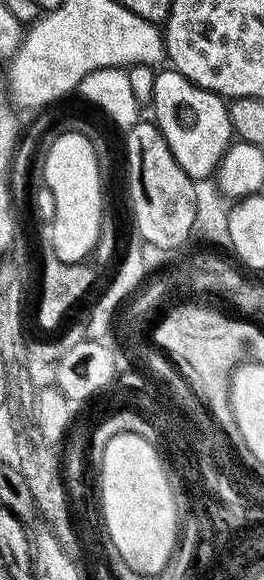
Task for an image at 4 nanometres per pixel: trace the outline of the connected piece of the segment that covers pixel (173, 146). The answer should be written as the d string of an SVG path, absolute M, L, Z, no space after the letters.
M162 68L156 73L156 84L152 92L152 115L176 162L195 180L206 178L217 171L226 149L232 145L234 129L230 123L230 108L221 94L192 84L180 71Z

